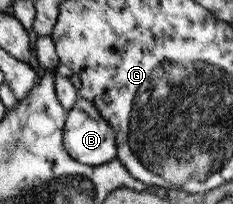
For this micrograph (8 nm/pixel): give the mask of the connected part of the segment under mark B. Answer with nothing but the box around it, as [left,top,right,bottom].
[62,98,116,166]

